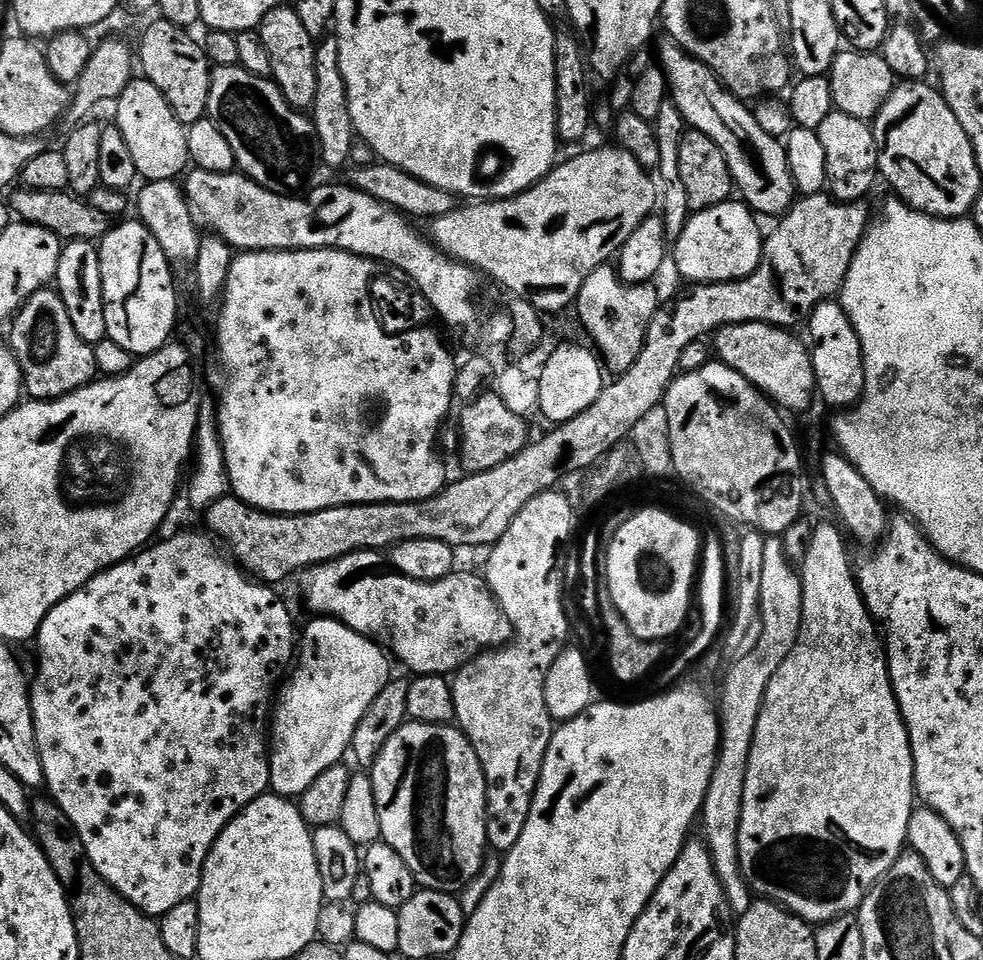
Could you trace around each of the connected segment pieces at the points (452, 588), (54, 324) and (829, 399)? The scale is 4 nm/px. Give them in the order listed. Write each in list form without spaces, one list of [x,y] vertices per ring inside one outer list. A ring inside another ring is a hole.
[[[379,551],[351,552],[337,560],[331,560],[325,564],[315,564],[313,568],[305,568],[303,572],[299,573],[298,581],[300,580],[300,588],[304,591],[304,600],[308,603],[308,608],[312,611],[312,614],[319,614],[321,617],[331,618],[333,620],[341,620],[350,630],[354,630],[366,638],[375,640],[381,648],[391,653],[395,659],[397,656],[397,658],[412,671],[412,674],[416,676],[448,676],[449,674],[455,674],[459,672],[464,665],[469,664],[475,656],[479,656],[480,653],[489,651],[489,649],[501,647],[511,639],[512,627],[506,618],[506,614],[500,609],[500,603],[496,601],[494,594],[488,589],[488,581],[484,579],[483,575],[476,573],[475,576],[472,572],[453,570],[446,578],[435,580],[434,582],[415,580],[396,571],[395,568],[386,563],[385,557],[383,560],[380,556],[383,555],[381,555]]]
[[[46,287],[40,292],[35,292],[16,313],[11,321],[11,328],[10,347],[18,358],[18,366],[22,370],[24,391],[31,399],[57,400],[97,379],[94,347],[78,338],[74,325],[70,322],[70,313],[66,311],[66,302],[62,302],[59,291]]]
[[[835,299],[824,300],[821,304],[818,305],[815,310],[808,315],[806,321],[806,329],[808,328],[807,339],[810,341],[808,344],[808,353],[812,356],[812,365],[814,366],[814,374],[816,375],[816,392],[818,393],[819,399],[820,396],[829,404],[830,407],[836,408],[835,410],[848,410],[853,406],[860,403],[862,394],[864,393],[864,387],[866,386],[866,374],[864,373],[864,359],[862,358],[862,342],[858,338],[858,334],[854,330],[854,322],[850,322],[850,318],[846,314],[846,310],[839,304]]]

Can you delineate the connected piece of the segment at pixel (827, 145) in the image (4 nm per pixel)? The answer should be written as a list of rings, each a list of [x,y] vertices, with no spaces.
[[[833,110],[830,118],[822,122],[818,131],[822,138],[822,147],[826,149],[827,191],[835,199],[845,202],[863,201],[864,195],[875,186],[876,180],[878,184],[880,167],[880,149],[876,147],[871,123],[854,118],[845,112]]]

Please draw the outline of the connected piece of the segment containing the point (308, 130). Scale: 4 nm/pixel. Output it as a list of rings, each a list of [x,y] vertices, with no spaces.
[[[216,68],[210,82],[207,119],[222,130],[234,149],[236,168],[255,184],[281,194],[296,194],[308,180],[308,167],[318,145],[312,121],[288,105],[275,80],[255,76],[245,68]]]

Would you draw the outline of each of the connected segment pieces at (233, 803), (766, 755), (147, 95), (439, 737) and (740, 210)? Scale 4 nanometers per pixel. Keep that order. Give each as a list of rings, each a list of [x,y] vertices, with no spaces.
[[[207,531],[180,532],[177,536],[162,541],[161,544],[155,544],[145,547],[136,555],[123,560],[122,563],[115,564],[112,568],[100,572],[90,582],[86,582],[86,586],[82,586],[77,592],[70,594],[62,602],[58,602],[54,606],[54,610],[50,610],[50,614],[46,614],[39,632],[34,637],[34,644],[40,647],[40,665],[36,668],[36,680],[34,676],[30,687],[36,741],[42,758],[44,782],[47,791],[52,791],[49,792],[51,799],[55,800],[56,805],[64,811],[66,818],[70,818],[70,822],[74,822],[74,830],[78,830],[78,838],[82,838],[82,846],[86,846],[88,861],[94,866],[94,870],[98,870],[98,874],[102,874],[102,878],[110,886],[114,886],[114,890],[118,890],[118,894],[126,897],[137,910],[145,912],[147,916],[159,918],[165,916],[170,910],[174,910],[174,906],[178,906],[178,902],[186,902],[199,893],[200,879],[204,873],[204,863],[214,846],[214,842],[222,834],[222,830],[246,805],[269,791],[272,783],[270,766],[268,765],[270,759],[270,709],[274,704],[274,693],[277,691],[282,677],[289,671],[290,665],[298,652],[298,624],[296,628],[291,614],[288,613],[287,606],[280,601],[280,596],[276,593],[279,591],[263,582],[257,582],[243,568],[233,563],[222,551],[221,545]]]
[[[817,523],[813,527],[809,550],[798,572],[802,586],[801,630],[796,645],[790,651],[789,657],[782,662],[778,672],[774,674],[765,692],[764,704],[761,706],[761,714],[750,750],[750,762],[746,770],[746,790],[738,834],[740,869],[748,887],[757,897],[780,905],[787,912],[793,912],[795,916],[802,917],[813,926],[825,924],[839,916],[853,915],[859,909],[868,891],[884,877],[886,870],[890,870],[890,866],[894,866],[900,853],[905,851],[910,814],[917,799],[908,731],[892,689],[892,679],[888,673],[888,658],[882,647],[881,637],[878,635],[878,625],[873,620],[868,607],[864,605],[864,596],[860,593],[860,586],[854,575],[854,564],[848,561],[848,548],[844,545],[845,533],[835,523],[833,524]]]
[[[133,78],[126,86],[126,90],[122,90],[120,99],[115,101],[114,108],[116,108],[114,124],[122,130],[126,146],[130,146],[137,177],[145,181],[176,180],[179,172],[183,173],[189,167],[186,125],[176,117],[174,110],[170,110],[158,86],[143,78]]]
[[[407,721],[394,732],[394,738],[382,746],[382,754],[370,769],[374,798],[378,802],[378,822],[383,843],[402,854],[417,885],[429,892],[459,893],[480,872],[489,851],[486,822],[488,803],[482,762],[459,727]]]
[[[736,198],[718,206],[710,206],[701,212],[692,212],[681,236],[674,242],[677,270],[692,284],[721,284],[727,280],[744,280],[755,268],[759,268],[760,256],[764,252],[764,236],[755,219],[757,217],[752,209]]]

